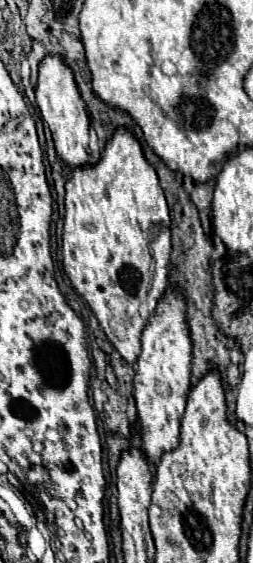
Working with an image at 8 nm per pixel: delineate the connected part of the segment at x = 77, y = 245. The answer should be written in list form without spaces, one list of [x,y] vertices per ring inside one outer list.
[[[118,129],[112,141],[104,147],[96,165],[72,171],[66,183],[66,217],[62,241],[62,265],[68,279],[94,311],[102,331],[106,333],[114,349],[118,349],[126,363],[134,365],[142,349],[142,331],[148,325],[150,315],[156,313],[158,301],[168,289],[172,245],[170,215],[162,187],[158,183],[156,171],[144,159],[142,147],[132,133]]]

